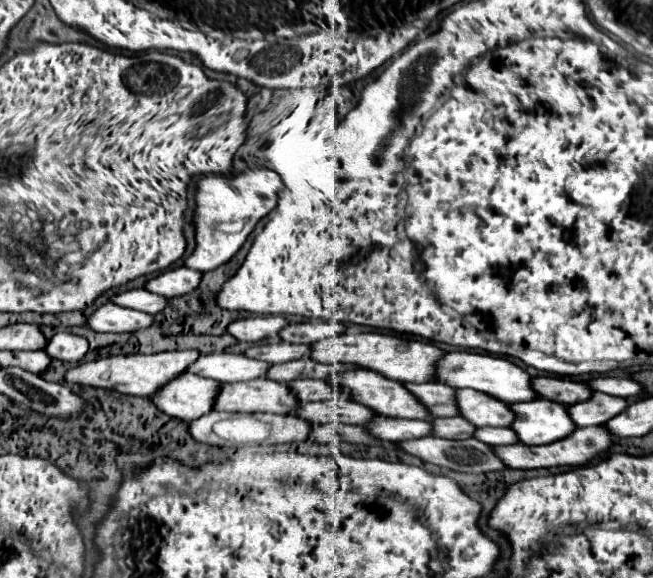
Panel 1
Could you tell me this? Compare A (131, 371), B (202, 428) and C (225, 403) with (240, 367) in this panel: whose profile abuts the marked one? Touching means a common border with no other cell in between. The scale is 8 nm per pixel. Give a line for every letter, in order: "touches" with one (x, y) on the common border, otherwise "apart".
A: touches (193, 362)
B: apart
C: touches (243, 381)

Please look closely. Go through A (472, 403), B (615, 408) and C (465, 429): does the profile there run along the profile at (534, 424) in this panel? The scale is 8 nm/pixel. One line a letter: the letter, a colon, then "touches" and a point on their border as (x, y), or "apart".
A: touches (513, 415)
B: touches (569, 416)
C: apart

